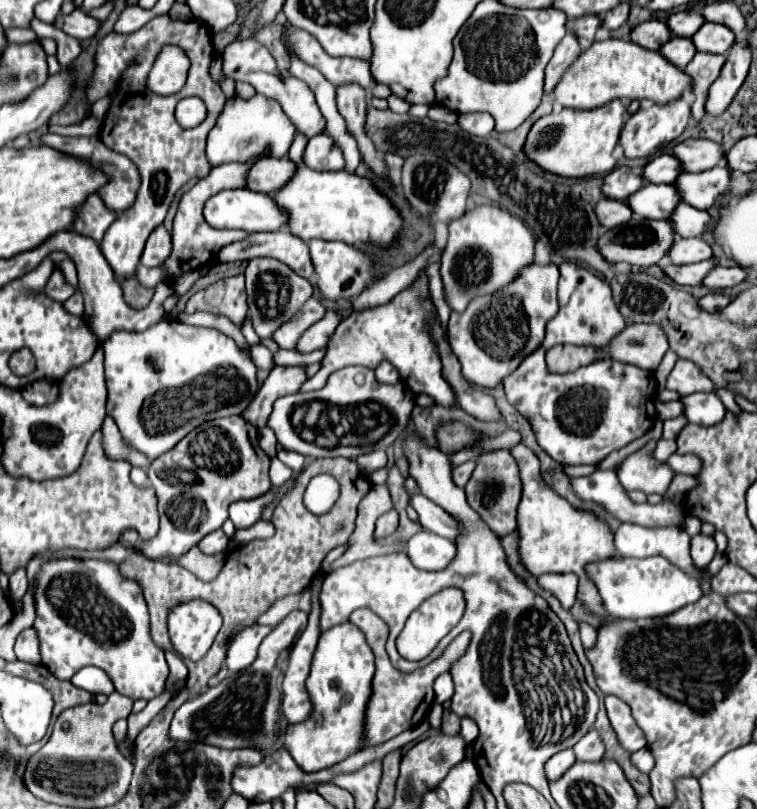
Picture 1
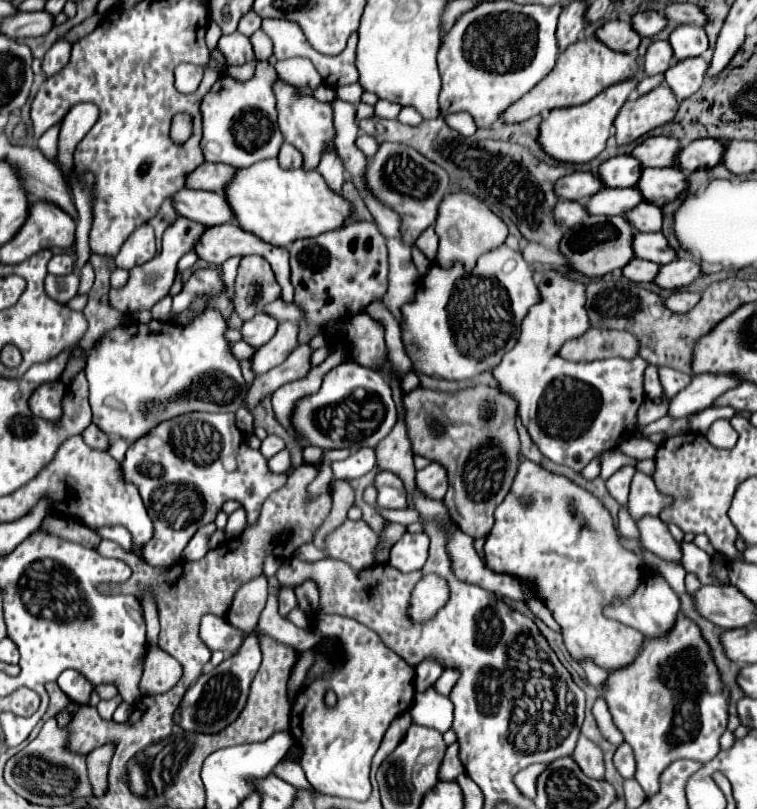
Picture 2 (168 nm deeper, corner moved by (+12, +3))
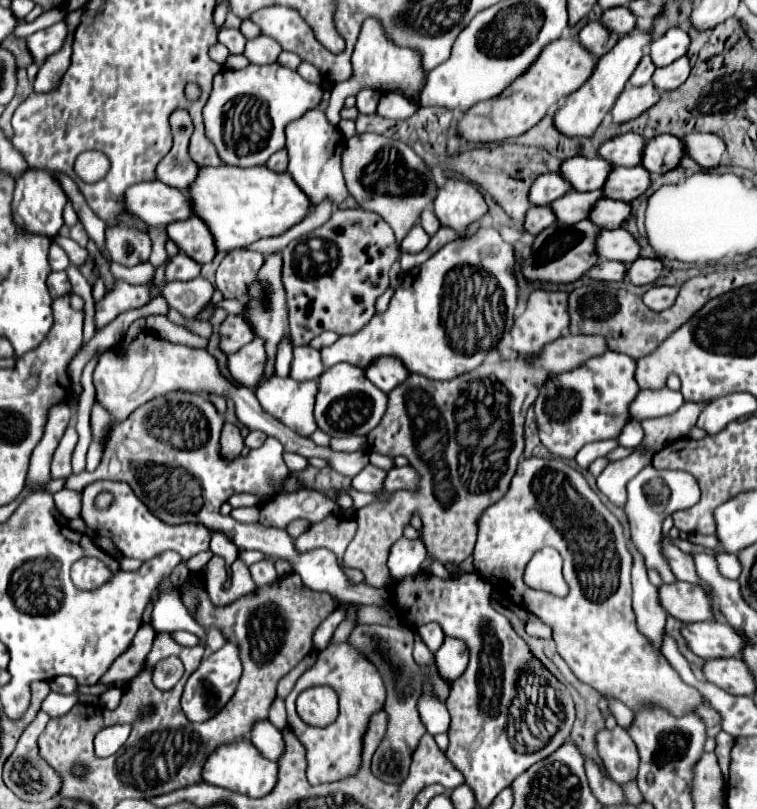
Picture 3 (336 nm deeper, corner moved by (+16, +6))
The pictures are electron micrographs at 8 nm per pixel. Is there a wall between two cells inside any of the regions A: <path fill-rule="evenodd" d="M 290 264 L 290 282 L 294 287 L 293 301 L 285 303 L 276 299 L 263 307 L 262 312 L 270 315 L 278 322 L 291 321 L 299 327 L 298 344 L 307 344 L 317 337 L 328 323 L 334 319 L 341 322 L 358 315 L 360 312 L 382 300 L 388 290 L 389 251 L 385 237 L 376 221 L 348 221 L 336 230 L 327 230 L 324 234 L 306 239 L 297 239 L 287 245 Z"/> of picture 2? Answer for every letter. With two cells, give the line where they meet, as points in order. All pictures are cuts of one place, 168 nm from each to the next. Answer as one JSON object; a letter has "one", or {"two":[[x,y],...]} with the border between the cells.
{"A":{"two":[[293,301],[303,314],[301,319],[296,322]]}}

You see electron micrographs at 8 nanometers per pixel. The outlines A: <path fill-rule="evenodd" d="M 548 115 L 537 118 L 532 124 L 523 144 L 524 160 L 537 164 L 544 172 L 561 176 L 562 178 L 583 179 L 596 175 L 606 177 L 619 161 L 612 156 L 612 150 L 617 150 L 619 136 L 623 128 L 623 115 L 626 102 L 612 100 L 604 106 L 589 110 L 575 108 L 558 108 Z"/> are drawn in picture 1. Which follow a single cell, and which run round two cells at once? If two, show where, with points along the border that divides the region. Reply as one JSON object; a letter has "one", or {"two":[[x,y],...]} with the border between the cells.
{"A":"one"}

